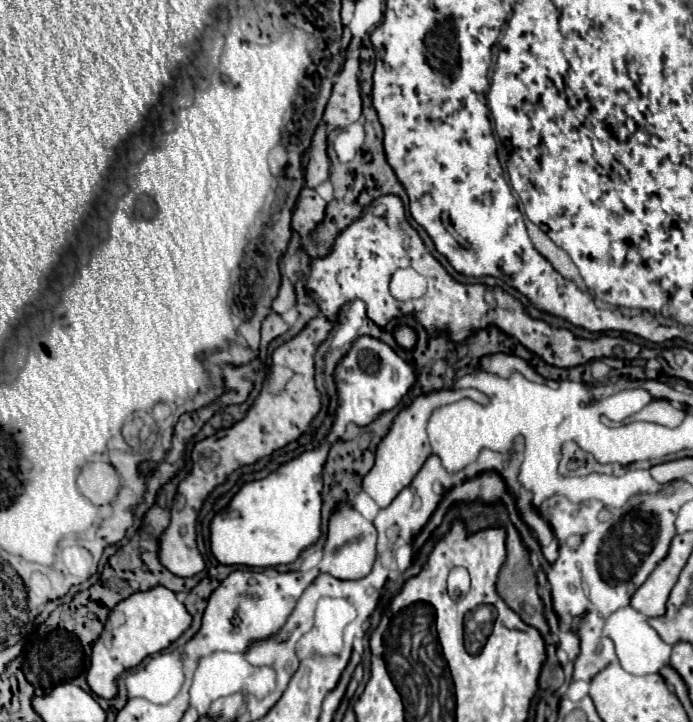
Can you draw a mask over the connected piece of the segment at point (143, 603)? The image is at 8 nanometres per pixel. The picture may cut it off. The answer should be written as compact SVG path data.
M154 586L146 592L136 592L126 600L118 602L104 624L102 634L94 642L92 648L92 664L86 676L90 690L102 698L114 698L116 678L128 670L138 666L146 656L156 654L176 642L182 632L190 626L190 614L186 606L176 598L176 594L164 586Z

